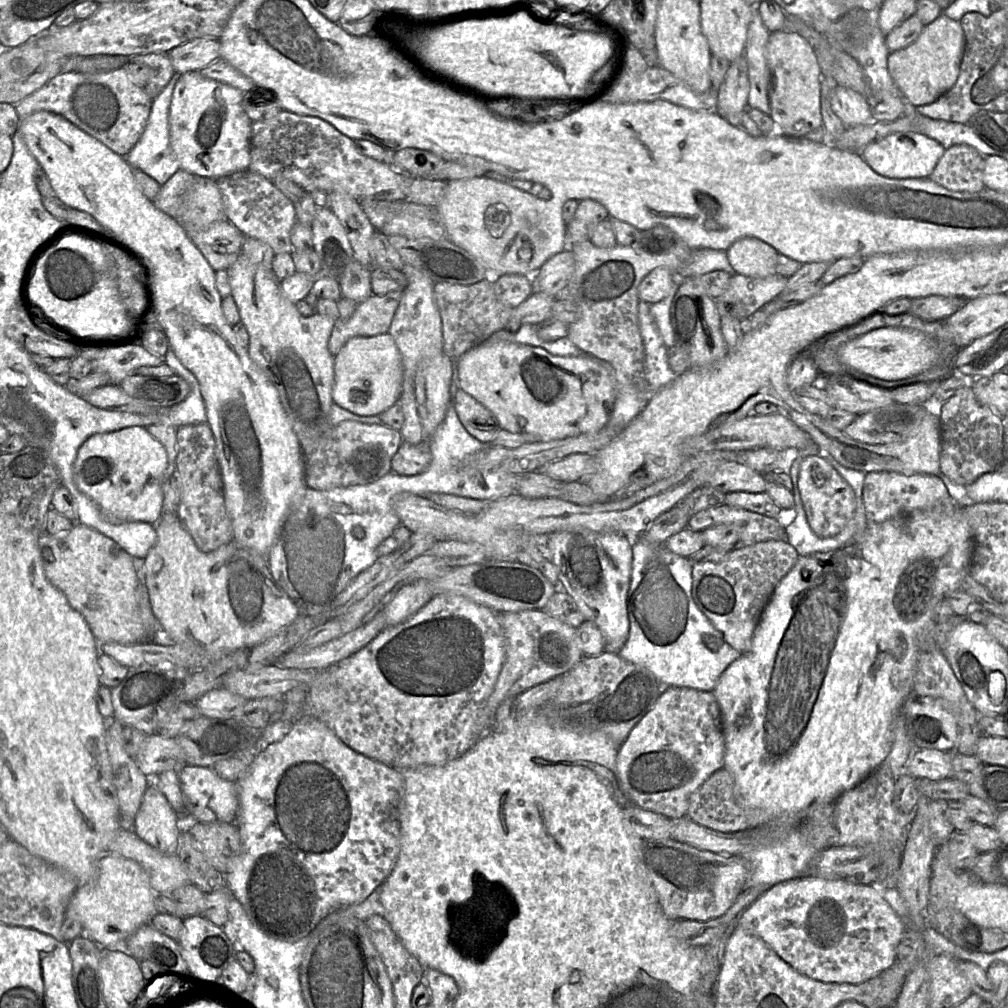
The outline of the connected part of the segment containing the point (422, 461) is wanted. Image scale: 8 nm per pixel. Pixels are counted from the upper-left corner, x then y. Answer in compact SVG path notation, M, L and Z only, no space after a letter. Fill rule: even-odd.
M403 441L391 459L391 469L399 475L413 476L425 471L431 459L432 453L428 441L418 444Z

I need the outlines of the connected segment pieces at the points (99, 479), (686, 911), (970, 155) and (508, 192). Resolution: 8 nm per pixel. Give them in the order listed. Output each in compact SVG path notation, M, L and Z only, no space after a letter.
M132 426L90 436L79 448L73 466L78 489L94 501L110 522L146 522L155 526L162 514L164 474L168 466L165 447L146 427Z
M643 839L640 849L643 876L653 887L670 920L707 921L722 916L745 889L749 862L744 857L714 853L669 839Z
M968 145L945 150L929 178L946 189L979 192L985 188L983 171L985 156Z
M485 176L450 180L435 211L446 230L447 238L482 263L490 276L519 274L532 277L551 257L567 248L566 223L562 217L564 202L558 197L549 200Z

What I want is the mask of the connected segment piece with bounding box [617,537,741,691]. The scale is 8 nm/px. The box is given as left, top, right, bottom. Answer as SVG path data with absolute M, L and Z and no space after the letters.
M635 537L632 539L632 569L627 593L629 633L617 654L624 660L645 667L665 687L686 687L713 691L721 674L740 658L741 653L729 645L723 634L700 611L692 597L692 561L679 556L664 544L651 544Z

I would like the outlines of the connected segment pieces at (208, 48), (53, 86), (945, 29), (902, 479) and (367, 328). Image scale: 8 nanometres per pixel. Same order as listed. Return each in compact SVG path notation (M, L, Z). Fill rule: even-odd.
M197 38L171 49L168 56L179 74L199 71L220 59L220 43L216 38Z
M119 68L101 73L61 72L15 107L20 121L42 110L61 115L116 154L125 157L146 127L152 102L143 88L130 81L124 68Z
M941 14L924 26L919 37L908 47L888 56L887 69L904 99L913 106L934 102L955 84L965 49L965 35L960 21Z
M870 472L863 486L863 503L869 522L880 523L915 509L935 507L939 503L956 503L939 476L929 474L905 475L897 472Z
M402 291L390 292L383 296L372 295L356 305L353 315L348 320L337 319L328 341L331 355L337 355L351 338L388 333Z

